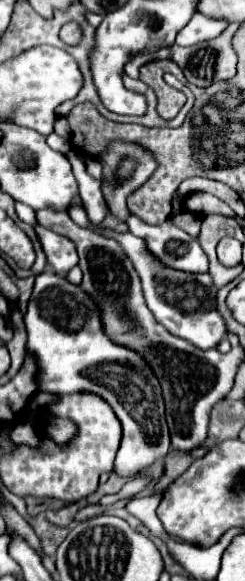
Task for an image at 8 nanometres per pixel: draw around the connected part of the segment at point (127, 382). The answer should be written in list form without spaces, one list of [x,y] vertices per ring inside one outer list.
[[[54,272],[36,276],[34,292],[24,314],[26,358],[36,362],[38,392],[72,394],[90,390],[100,394],[122,422],[122,444],[114,470],[118,476],[136,476],[156,460],[164,460],[170,450],[170,434],[164,420],[164,402],[156,376],[140,354],[112,344],[104,334],[98,310],[88,294]]]

